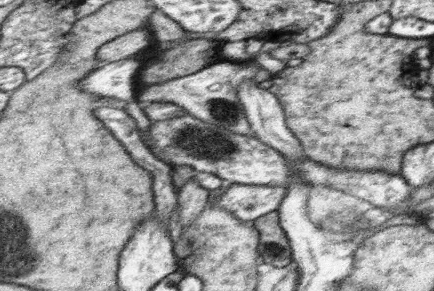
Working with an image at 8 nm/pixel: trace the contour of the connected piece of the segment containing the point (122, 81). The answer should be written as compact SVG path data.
M144 51L139 54L97 67L80 83L80 88L99 97L130 100L135 95L133 81L145 63Z

